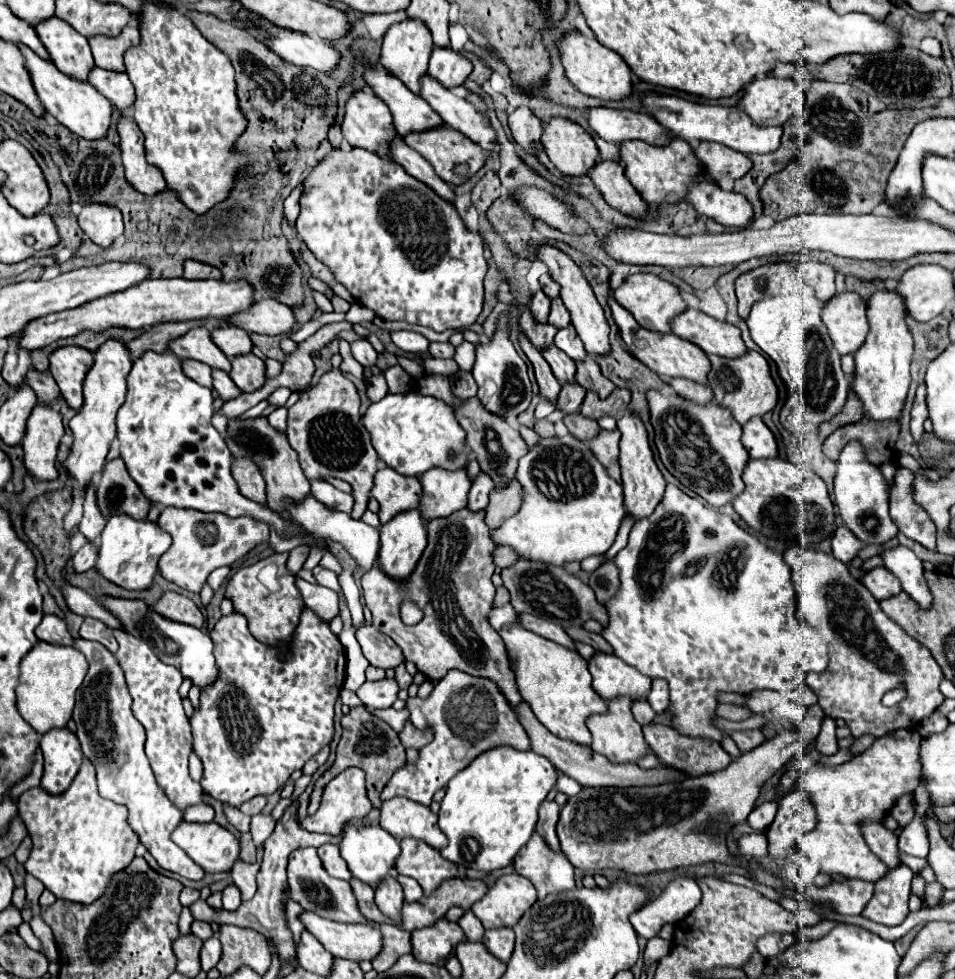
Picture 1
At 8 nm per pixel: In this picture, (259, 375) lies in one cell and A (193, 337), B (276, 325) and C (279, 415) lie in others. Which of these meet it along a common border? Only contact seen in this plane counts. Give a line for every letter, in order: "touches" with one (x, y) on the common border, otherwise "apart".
A: touches (231, 365)
B: apart
C: apart

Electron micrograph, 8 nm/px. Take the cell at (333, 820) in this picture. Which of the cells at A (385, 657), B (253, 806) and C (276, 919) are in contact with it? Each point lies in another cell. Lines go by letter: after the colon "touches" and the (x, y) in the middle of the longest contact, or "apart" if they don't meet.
A: apart
B: apart
C: touches (318, 832)

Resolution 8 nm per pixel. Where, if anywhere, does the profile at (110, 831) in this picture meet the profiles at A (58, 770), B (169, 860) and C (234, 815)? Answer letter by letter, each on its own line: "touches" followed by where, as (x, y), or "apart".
A: touches (68, 786)
B: touches (112, 800)
C: apart

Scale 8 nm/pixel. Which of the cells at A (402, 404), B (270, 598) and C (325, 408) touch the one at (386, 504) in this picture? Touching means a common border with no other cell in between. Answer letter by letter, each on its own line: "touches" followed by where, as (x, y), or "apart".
A: touches (399, 472)
B: apart
C: touches (373, 481)

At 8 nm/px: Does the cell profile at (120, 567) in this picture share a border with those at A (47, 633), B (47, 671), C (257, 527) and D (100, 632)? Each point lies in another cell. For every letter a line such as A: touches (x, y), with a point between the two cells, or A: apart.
A: apart
B: apart
C: touches (168, 548)
D: apart

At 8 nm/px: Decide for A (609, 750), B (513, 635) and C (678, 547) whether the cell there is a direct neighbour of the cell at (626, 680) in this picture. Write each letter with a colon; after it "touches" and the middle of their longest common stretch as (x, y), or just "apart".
A: touches (623, 695)
B: touches (593, 685)
C: touches (633, 666)

